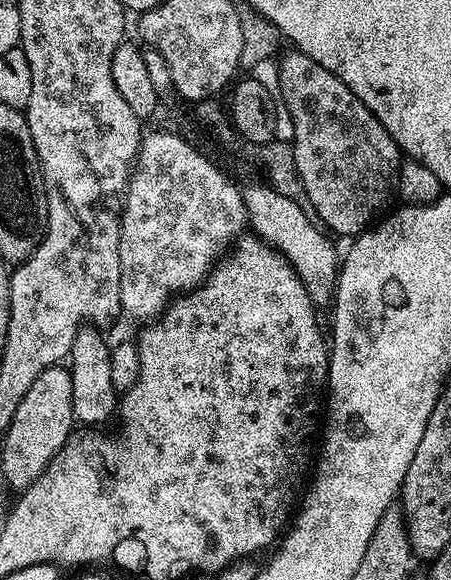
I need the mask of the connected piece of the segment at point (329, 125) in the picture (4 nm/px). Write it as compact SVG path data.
M288 52L282 55L277 65L277 85L281 88L281 101L289 112L289 121L293 124L291 162L298 171L305 200L316 220L330 234L342 233L346 239L352 238L370 228L371 222L382 212L380 209L388 203L389 196L394 196L403 154L383 123L379 123L373 112L342 81L331 75L331 71L307 55Z

